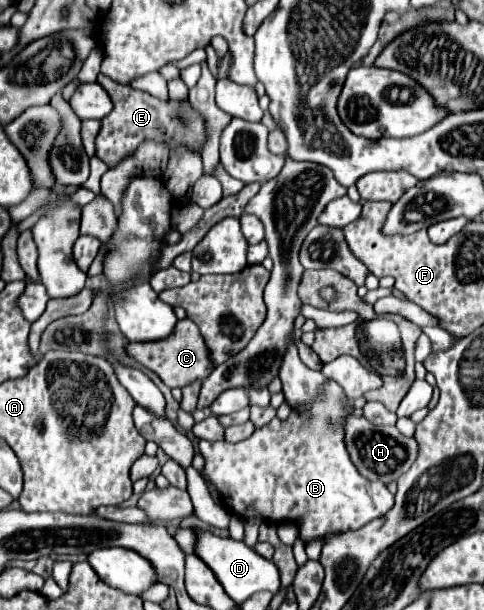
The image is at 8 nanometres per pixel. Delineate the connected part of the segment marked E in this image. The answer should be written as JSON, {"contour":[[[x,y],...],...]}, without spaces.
{"contour":[[[99,74],[97,82],[113,100],[113,112],[101,120],[101,132],[97,136],[97,156],[109,166],[115,166],[121,158],[129,156],[145,138],[165,138],[167,142],[169,138],[177,138],[177,142],[193,142],[193,146],[201,150],[201,144],[205,140],[203,118],[191,108],[189,102],[163,102],[159,98],[153,98],[149,92],[131,88],[129,84],[113,82],[105,74]]]}

